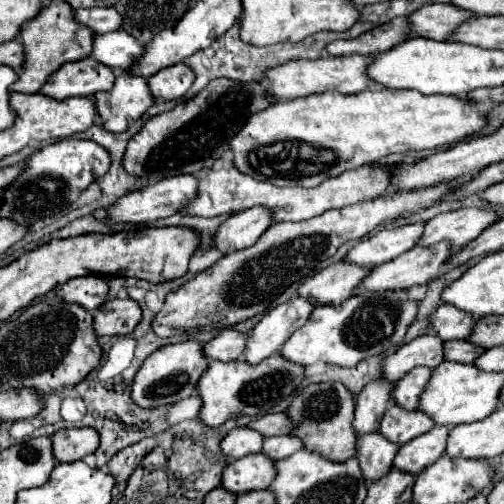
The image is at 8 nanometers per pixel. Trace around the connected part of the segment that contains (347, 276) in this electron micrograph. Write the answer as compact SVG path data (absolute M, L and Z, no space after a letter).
M341 260L309 278L299 288L299 294L305 294L305 298L313 298L313 302L317 304L337 306L353 296L353 290L363 282L365 276L369 276L371 270L371 266L355 266Z

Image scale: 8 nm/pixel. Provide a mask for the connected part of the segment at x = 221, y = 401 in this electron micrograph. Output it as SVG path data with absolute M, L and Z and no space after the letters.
M279 352L265 358L259 364L249 364L243 360L235 360L235 362L213 360L213 362L209 362L209 368L201 376L199 386L197 386L199 396L203 400L199 418L207 426L221 426L229 418L267 414L283 398L297 392L301 388L303 378L305 378L305 366L289 362Z

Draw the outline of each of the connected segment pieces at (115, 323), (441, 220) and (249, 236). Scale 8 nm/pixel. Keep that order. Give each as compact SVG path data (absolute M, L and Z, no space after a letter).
M133 298L107 300L95 314L95 332L99 336L129 336L141 322L141 306Z
M459 208L453 212L445 212L427 222L425 234L421 236L421 246L433 246L441 240L453 242L453 246L461 248L475 240L487 226L497 222L499 216L489 208Z
M255 206L233 214L225 224L219 226L215 246L223 254L253 246L259 236L273 224L273 214L265 206Z

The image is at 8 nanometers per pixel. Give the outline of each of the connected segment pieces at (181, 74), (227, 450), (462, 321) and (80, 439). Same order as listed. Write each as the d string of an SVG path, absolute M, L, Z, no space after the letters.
M175 64L173 68L159 70L149 80L149 92L155 100L177 100L193 84L193 70L185 64Z
M235 428L223 438L221 450L229 460L237 460L241 456L261 452L263 450L263 440L265 438L251 428Z
M441 304L431 316L431 328L441 336L443 342L453 338L469 338L477 318L469 312L455 308L453 304Z
M65 428L51 438L57 462L81 460L87 454L93 454L99 446L99 432L95 428Z

